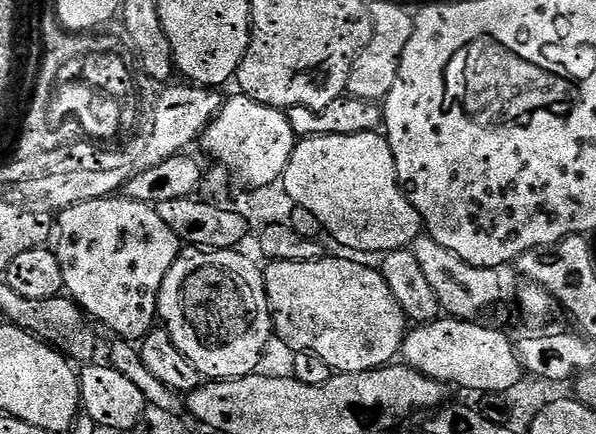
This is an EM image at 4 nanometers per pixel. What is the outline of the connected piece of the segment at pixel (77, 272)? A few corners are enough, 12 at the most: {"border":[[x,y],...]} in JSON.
{"border":[[124,195],[60,210],[64,292],[140,342],[183,242]]}

